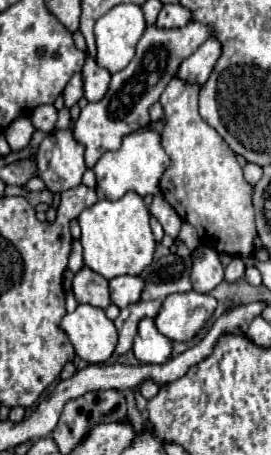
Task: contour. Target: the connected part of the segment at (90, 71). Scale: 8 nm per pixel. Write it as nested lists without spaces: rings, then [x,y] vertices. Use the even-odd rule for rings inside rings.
[[[86,52],[86,62],[82,68],[82,78],[84,78],[84,96],[88,98],[88,102],[96,102],[100,100],[106,90],[108,90],[108,82],[110,82],[110,72],[96,66],[94,58]]]

